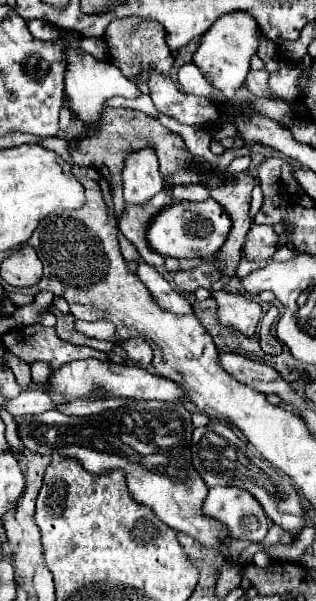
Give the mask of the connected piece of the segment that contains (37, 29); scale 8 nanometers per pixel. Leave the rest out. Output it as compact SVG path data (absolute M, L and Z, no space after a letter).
M28 20L28 28L32 32L32 36L40 38L40 40L58 40L60 38L60 30L54 28L52 24L46 22L38 22L38 20Z

